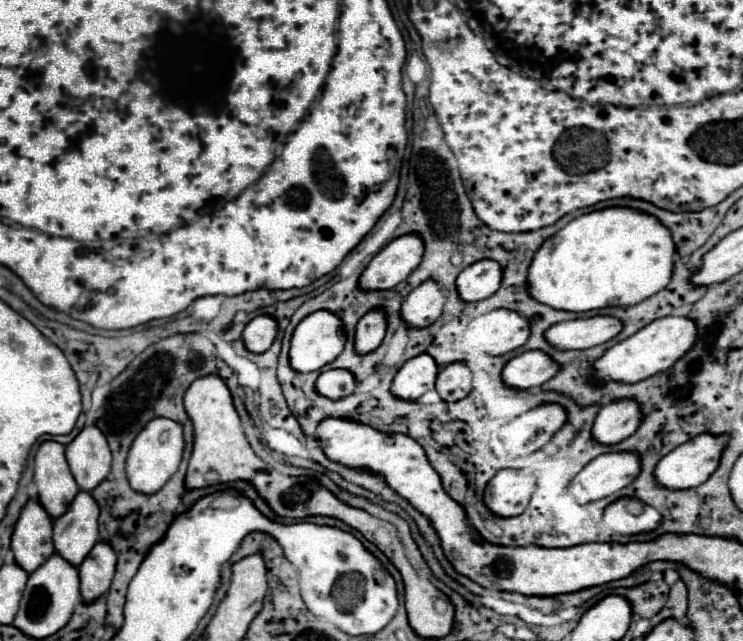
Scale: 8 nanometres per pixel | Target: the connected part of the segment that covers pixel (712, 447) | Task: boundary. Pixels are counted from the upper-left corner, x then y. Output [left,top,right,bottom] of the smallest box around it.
[654,433,724,489]

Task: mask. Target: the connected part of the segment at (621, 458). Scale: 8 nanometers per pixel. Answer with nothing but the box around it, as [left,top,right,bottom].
[568,453,640,503]

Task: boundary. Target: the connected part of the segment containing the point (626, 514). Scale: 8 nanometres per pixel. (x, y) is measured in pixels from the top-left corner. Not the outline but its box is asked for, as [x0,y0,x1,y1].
[604,497,662,535]

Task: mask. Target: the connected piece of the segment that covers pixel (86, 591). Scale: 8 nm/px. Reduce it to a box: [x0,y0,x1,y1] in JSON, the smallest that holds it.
[80,541,116,601]

